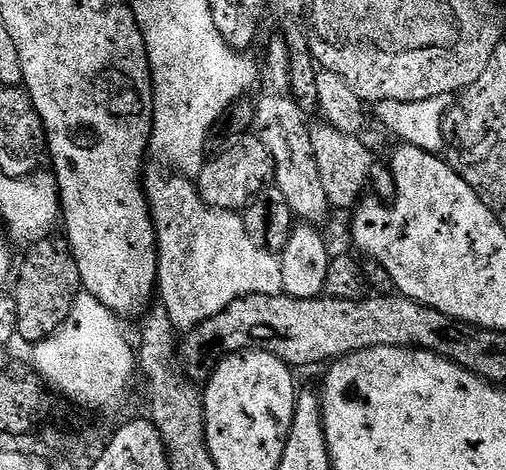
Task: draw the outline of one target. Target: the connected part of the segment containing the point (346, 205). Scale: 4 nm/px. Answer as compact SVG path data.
M323 120L317 123L317 126L309 125L308 132L312 141L314 160L318 166L318 176L322 178L322 188L326 188L329 207L336 209L337 206L345 212L351 211L367 191L364 189L367 188L371 178L372 186L377 190L373 191L381 199L391 199L394 194L392 173L385 165L382 167L376 163L377 155L369 150L366 144L362 144L357 135L343 134Z

